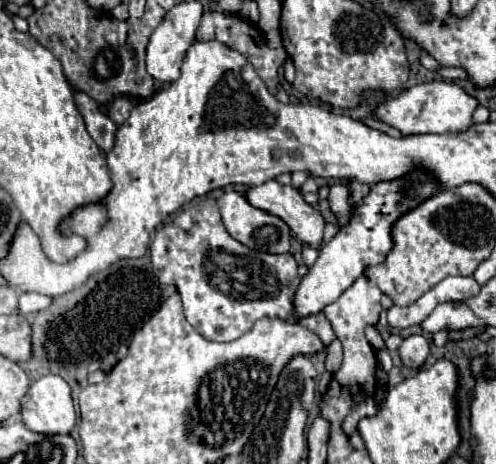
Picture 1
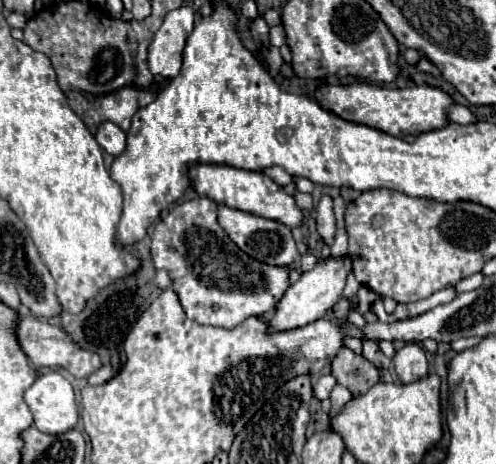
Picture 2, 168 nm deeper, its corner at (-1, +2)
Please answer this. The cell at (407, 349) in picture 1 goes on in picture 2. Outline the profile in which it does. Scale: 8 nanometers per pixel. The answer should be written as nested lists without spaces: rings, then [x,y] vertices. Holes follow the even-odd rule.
[[[406,343],[400,351],[396,351],[392,361],[394,361],[396,375],[402,383],[414,383],[428,375],[426,353],[416,343]]]

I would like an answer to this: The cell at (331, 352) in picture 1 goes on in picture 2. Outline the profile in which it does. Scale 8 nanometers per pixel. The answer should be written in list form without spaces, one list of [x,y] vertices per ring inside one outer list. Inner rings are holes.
[[[344,347],[338,353],[338,357],[332,361],[332,375],[340,385],[350,389],[354,397],[366,393],[372,385],[380,381],[378,369],[368,359],[356,355],[348,347]]]

